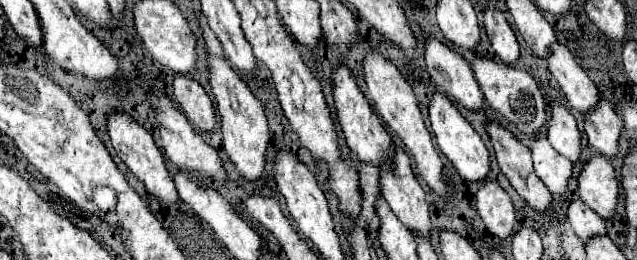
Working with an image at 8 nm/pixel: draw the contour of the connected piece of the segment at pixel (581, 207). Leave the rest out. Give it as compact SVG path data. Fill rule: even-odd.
M573 200L569 204L567 216L569 216L571 228L583 242L607 234L605 222L601 218L597 218L597 214L593 214L593 210L589 210L589 206L585 206L585 202L581 202L581 200Z

